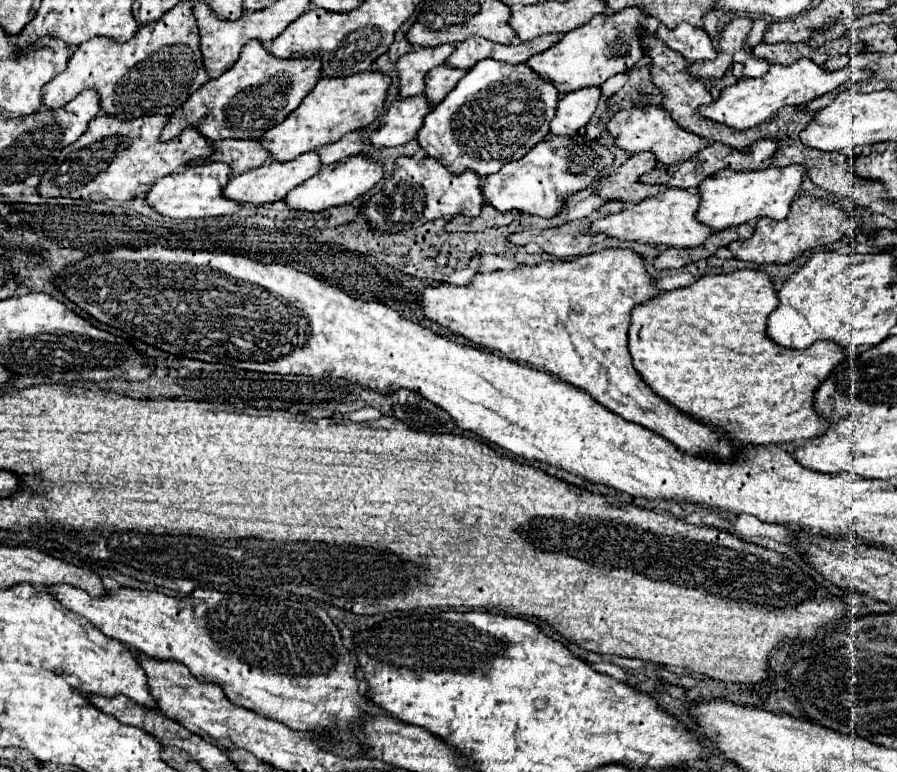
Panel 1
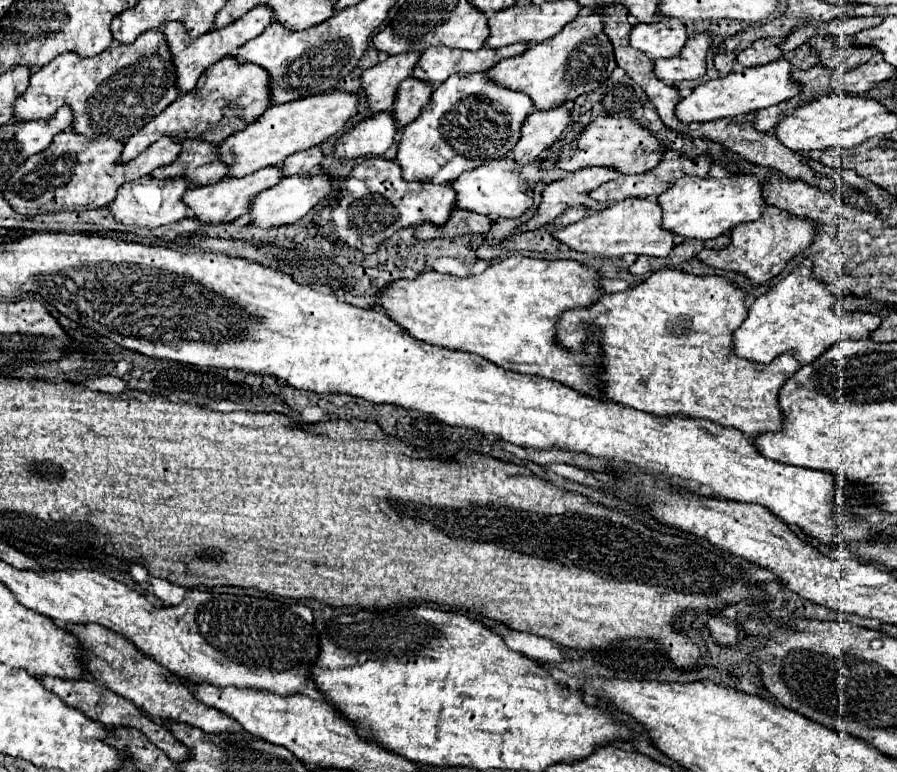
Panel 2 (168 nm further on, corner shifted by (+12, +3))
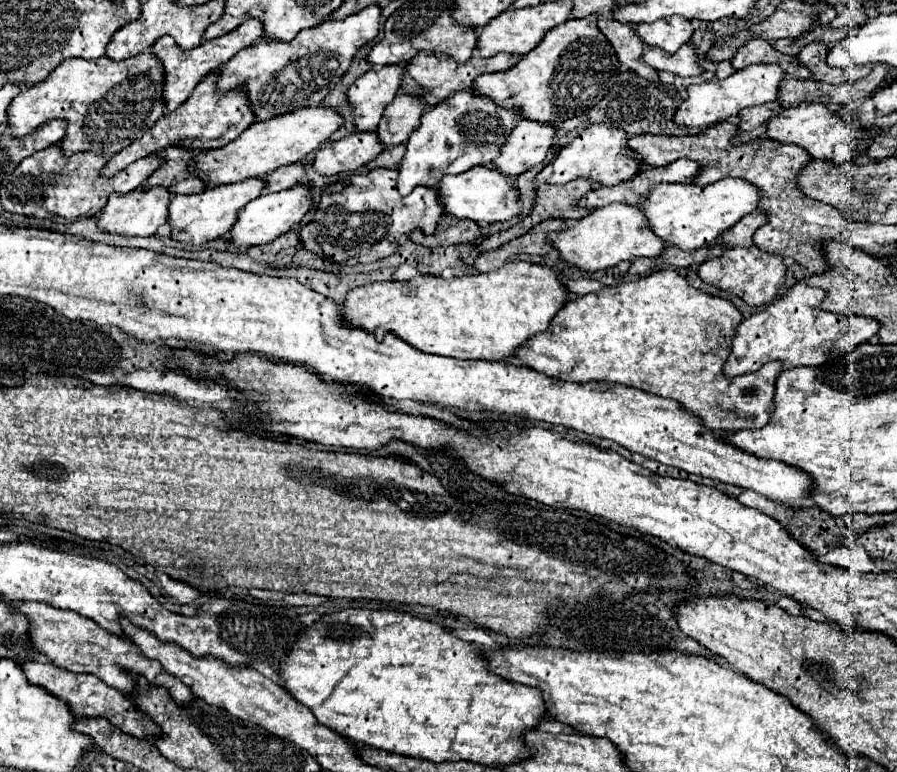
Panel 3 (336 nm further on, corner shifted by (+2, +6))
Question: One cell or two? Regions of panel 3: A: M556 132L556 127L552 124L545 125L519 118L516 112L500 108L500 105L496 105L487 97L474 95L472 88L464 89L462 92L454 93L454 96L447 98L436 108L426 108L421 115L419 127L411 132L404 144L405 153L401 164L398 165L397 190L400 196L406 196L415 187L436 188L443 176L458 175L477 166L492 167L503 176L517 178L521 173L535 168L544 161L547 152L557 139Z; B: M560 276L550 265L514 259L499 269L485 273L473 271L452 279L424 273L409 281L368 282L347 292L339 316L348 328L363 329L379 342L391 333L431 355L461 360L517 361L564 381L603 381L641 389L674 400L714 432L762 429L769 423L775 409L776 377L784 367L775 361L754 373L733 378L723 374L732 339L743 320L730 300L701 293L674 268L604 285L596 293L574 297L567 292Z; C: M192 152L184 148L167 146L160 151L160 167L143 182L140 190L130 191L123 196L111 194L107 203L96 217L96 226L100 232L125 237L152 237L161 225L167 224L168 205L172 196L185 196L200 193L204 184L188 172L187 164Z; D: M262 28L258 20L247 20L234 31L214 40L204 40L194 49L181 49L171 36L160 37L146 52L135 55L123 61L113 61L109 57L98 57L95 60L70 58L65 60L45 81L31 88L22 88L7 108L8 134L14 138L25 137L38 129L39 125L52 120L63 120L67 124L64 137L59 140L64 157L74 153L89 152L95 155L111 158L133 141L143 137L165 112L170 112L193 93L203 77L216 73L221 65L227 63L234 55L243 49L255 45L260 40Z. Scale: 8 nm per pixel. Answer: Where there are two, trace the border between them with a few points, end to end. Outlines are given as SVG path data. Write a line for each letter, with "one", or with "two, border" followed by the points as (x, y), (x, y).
A: two, border (519, 118), (514, 123), (498, 154), (491, 161), (491, 166)
B: two, border (572, 297), (554, 313), (544, 330), (532, 334), (514, 352), (515, 360)
C: two, border (140, 189), (147, 191), (152, 187), (162, 187), (171, 196)
D: two, border (146, 52), (149, 52), (162, 67), (163, 80), (161, 91), (166, 111)

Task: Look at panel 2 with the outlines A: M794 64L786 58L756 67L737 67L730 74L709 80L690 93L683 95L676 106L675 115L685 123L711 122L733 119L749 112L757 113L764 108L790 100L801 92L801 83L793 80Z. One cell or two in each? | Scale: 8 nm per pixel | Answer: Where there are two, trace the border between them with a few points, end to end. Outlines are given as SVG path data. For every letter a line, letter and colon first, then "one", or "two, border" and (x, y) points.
A: one

